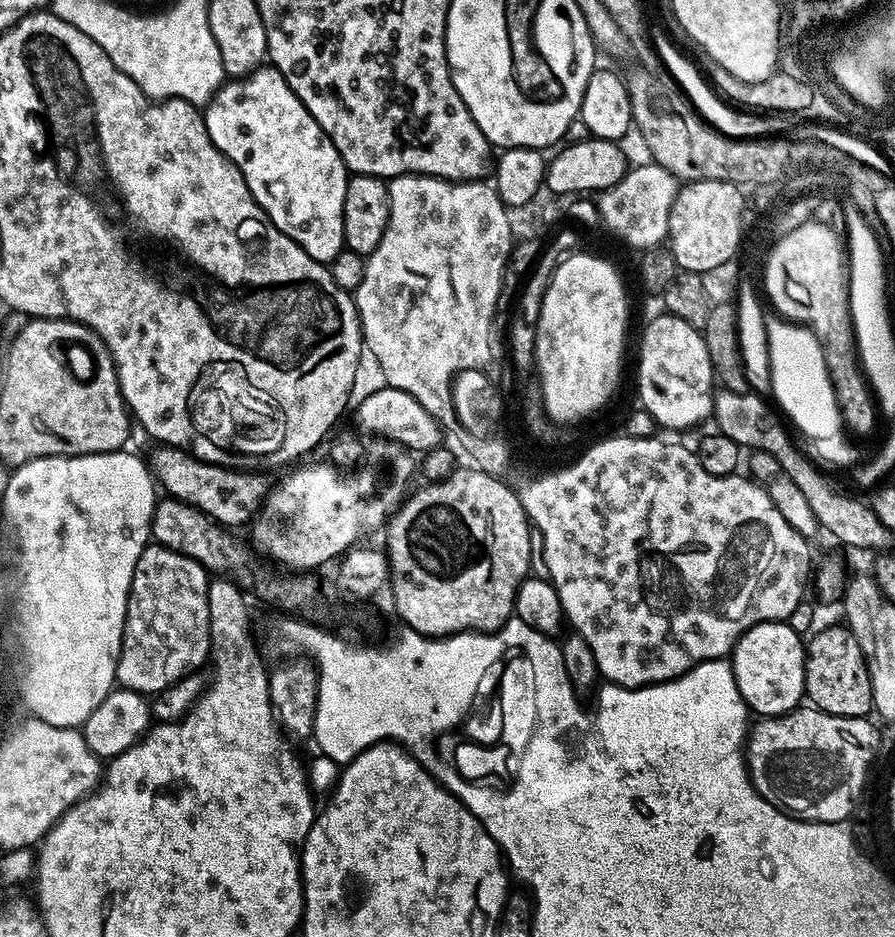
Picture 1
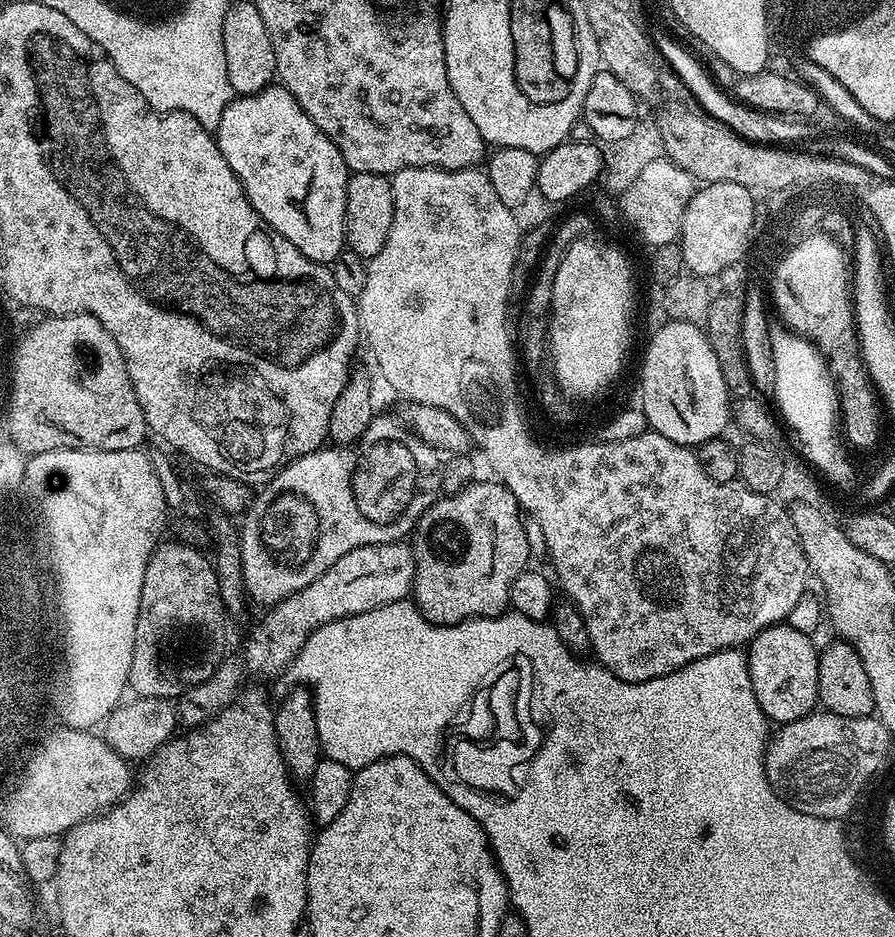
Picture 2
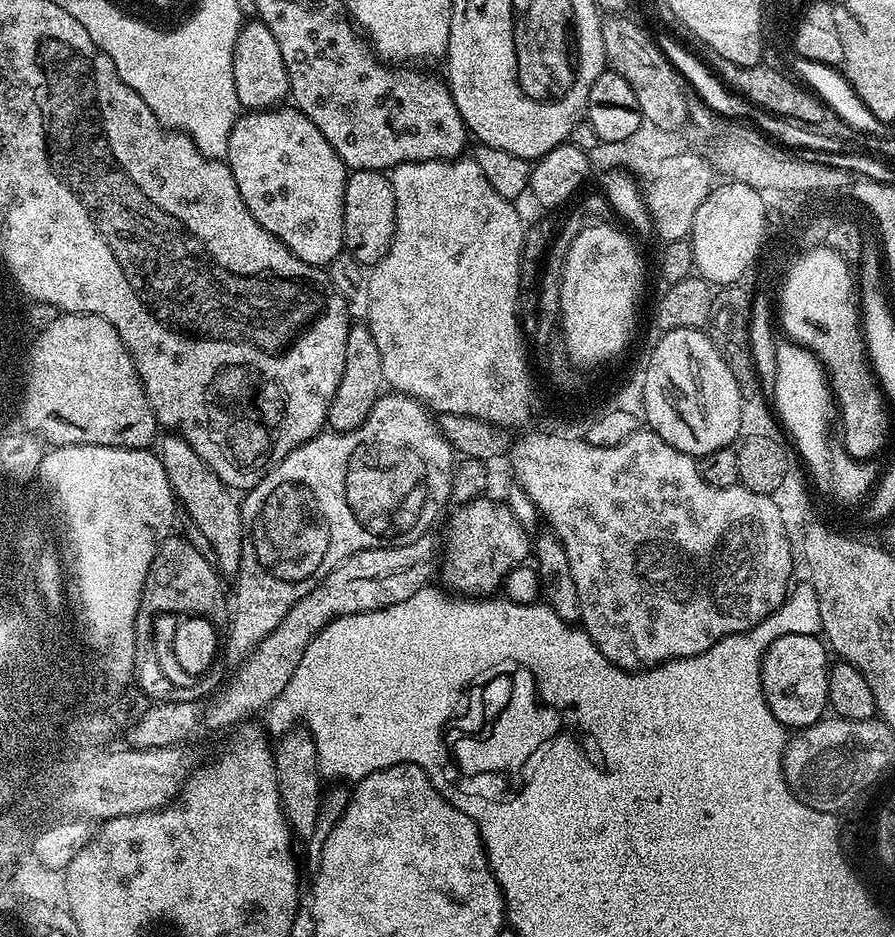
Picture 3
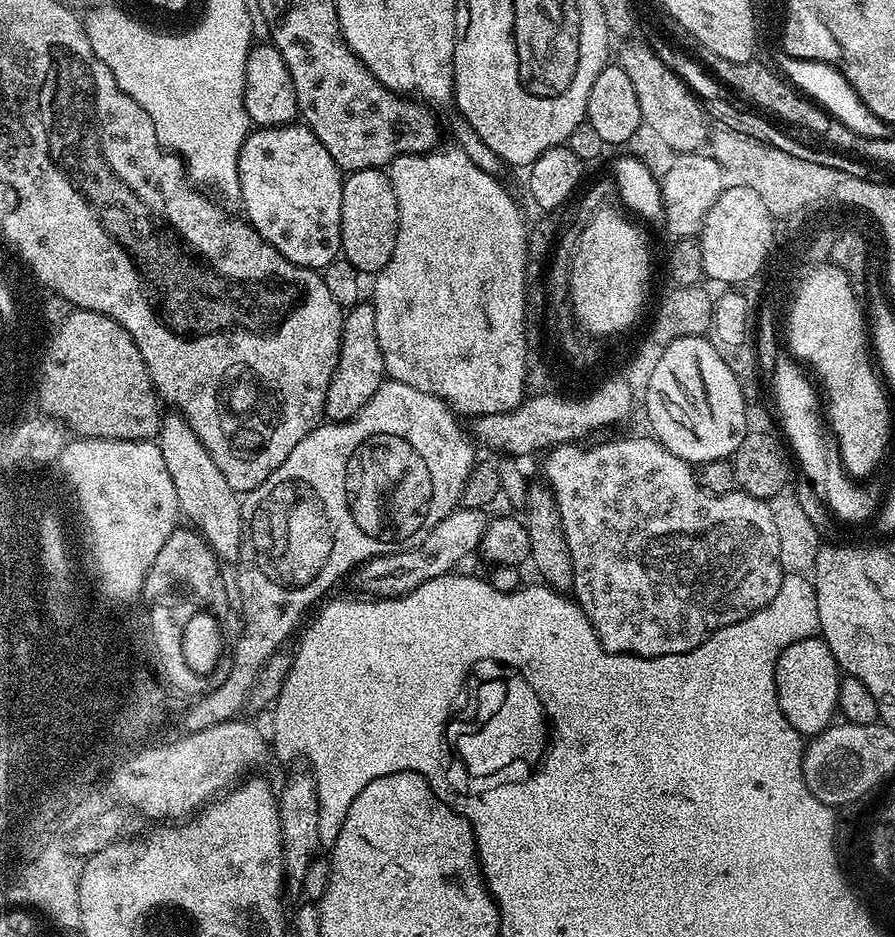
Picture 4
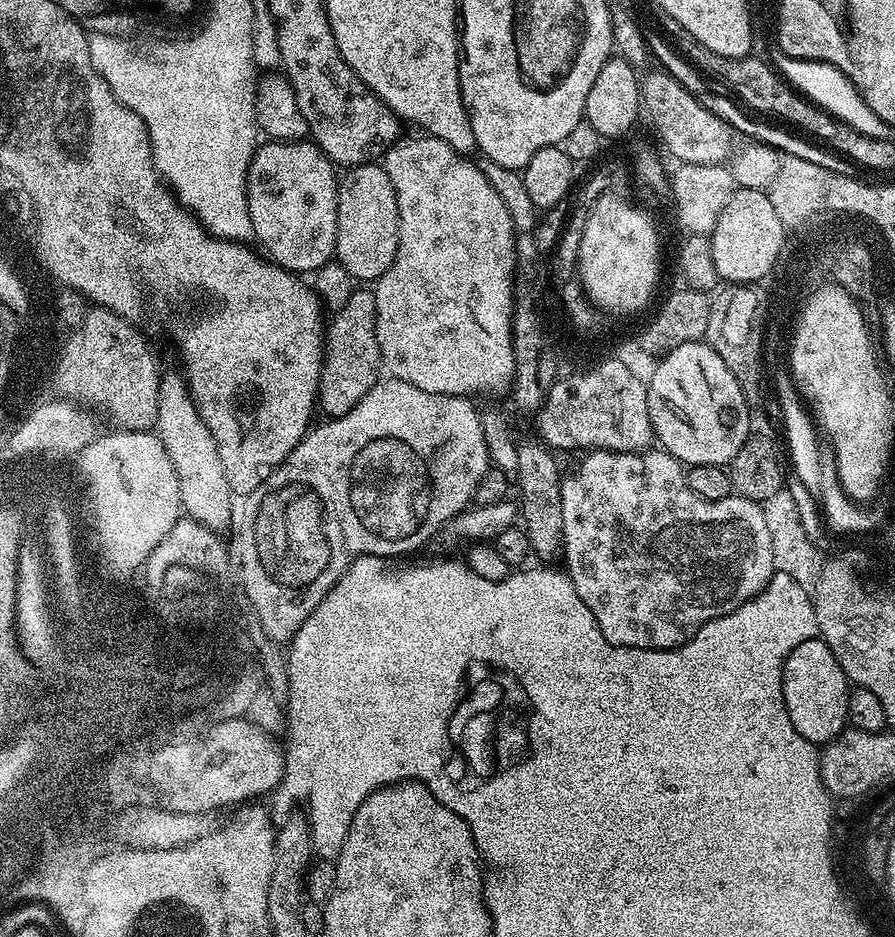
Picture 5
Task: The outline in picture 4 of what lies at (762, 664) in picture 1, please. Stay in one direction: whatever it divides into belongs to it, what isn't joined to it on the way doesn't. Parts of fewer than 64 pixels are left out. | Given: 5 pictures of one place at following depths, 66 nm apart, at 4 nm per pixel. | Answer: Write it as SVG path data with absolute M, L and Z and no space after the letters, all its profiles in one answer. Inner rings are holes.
M809 638L786 646L786 650L782 650L776 659L778 706L782 706L786 722L790 722L790 726L794 726L794 730L798 730L805 738L823 732L837 715L841 679L841 669L823 639Z

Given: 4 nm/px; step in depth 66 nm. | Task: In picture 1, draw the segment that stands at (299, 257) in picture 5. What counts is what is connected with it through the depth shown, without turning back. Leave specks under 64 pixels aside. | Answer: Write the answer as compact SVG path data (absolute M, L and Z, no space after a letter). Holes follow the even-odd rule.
M261 66L256 71L239 78L229 79L220 88L203 109L206 130L214 146L242 174L250 194L255 198L258 207L268 215L270 222L289 236L310 258L321 264L331 265L332 261L344 247L344 203L346 186L350 175L342 162L342 154L326 138L322 126L314 122L310 110L290 90L286 78L278 69Z

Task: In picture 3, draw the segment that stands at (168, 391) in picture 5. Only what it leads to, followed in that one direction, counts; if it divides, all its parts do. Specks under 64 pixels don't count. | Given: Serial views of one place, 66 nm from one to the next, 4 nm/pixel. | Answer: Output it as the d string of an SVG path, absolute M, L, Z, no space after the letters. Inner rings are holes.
M168 434L165 437L164 441L159 441L158 455L179 507L183 511L184 508L188 511L193 526L204 535L205 542L212 547L211 555L214 557L215 567L225 577L235 577L242 558L244 532L237 497L232 497L235 495L218 478L218 474L214 474L214 470L210 470L210 466L206 466L206 462L202 462L198 454L194 454L190 442L175 434Z

